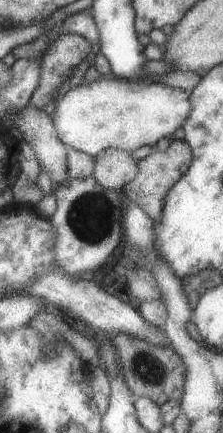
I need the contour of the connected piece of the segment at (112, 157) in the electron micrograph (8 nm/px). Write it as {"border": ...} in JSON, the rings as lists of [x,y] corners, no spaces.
{"border":[[[108,148],[97,155],[93,176],[102,187],[122,191],[138,172],[138,162],[130,152]]]}

